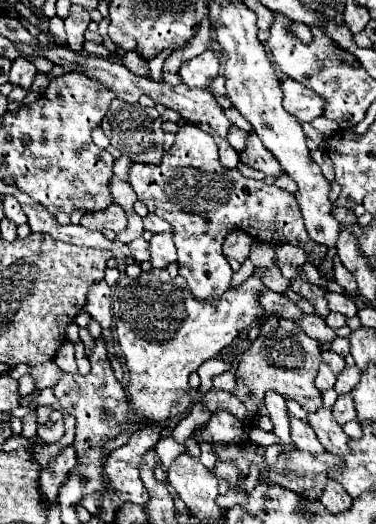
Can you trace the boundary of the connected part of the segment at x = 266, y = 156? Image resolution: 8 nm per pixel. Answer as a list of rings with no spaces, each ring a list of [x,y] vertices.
[[[248,132],[246,146],[240,152],[240,160],[244,164],[248,164],[250,168],[254,168],[254,170],[262,170],[266,176],[282,176],[284,174],[280,170],[280,164],[272,156],[272,152],[266,150],[266,146],[256,136],[256,132]]]

